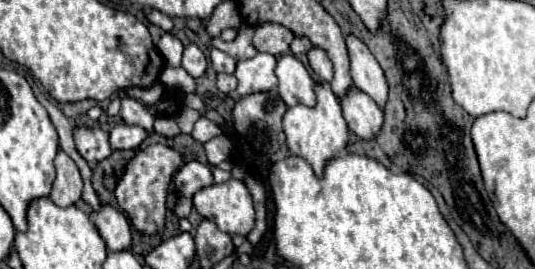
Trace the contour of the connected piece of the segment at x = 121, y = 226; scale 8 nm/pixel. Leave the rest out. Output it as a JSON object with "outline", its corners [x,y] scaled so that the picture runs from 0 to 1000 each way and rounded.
{"outline":[[[191,758],[191,773],[179,788],[176,840],[194,885],[206,937],[224,937],[224,929],[243,922],[243,892],[247,892],[243,825],[236,818],[228,781],[206,758]]]}

